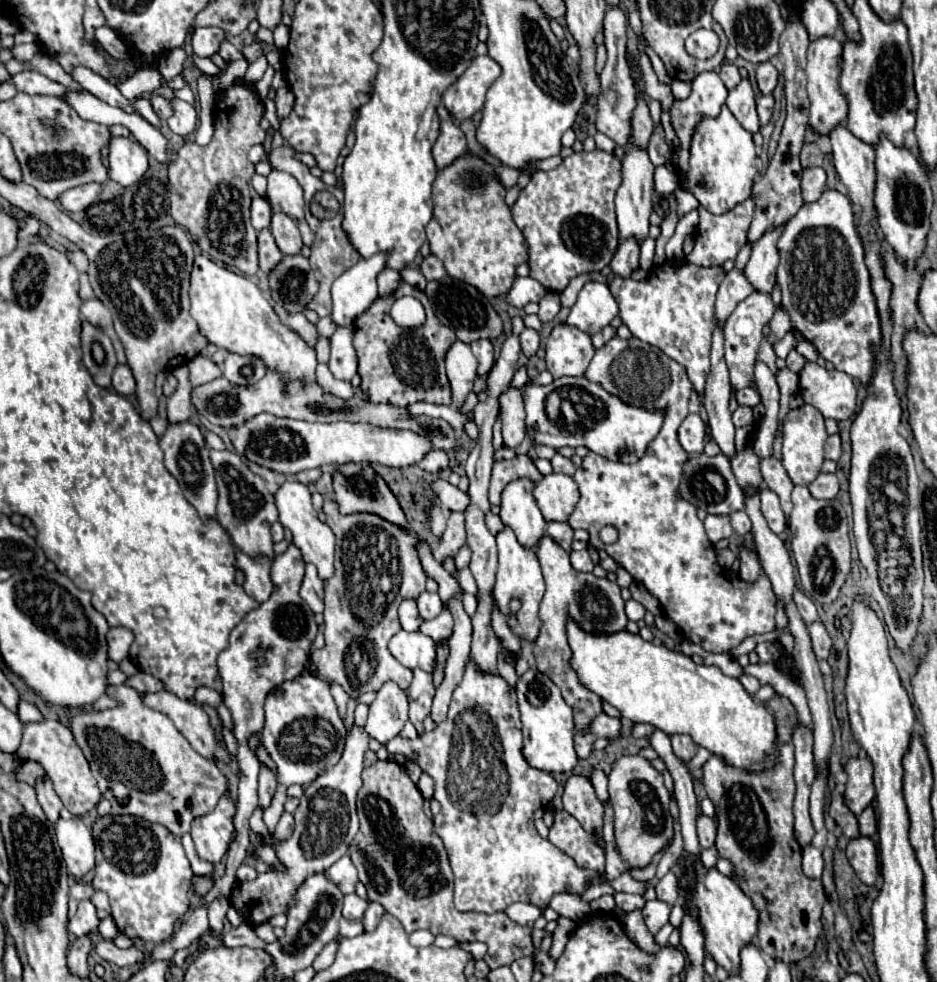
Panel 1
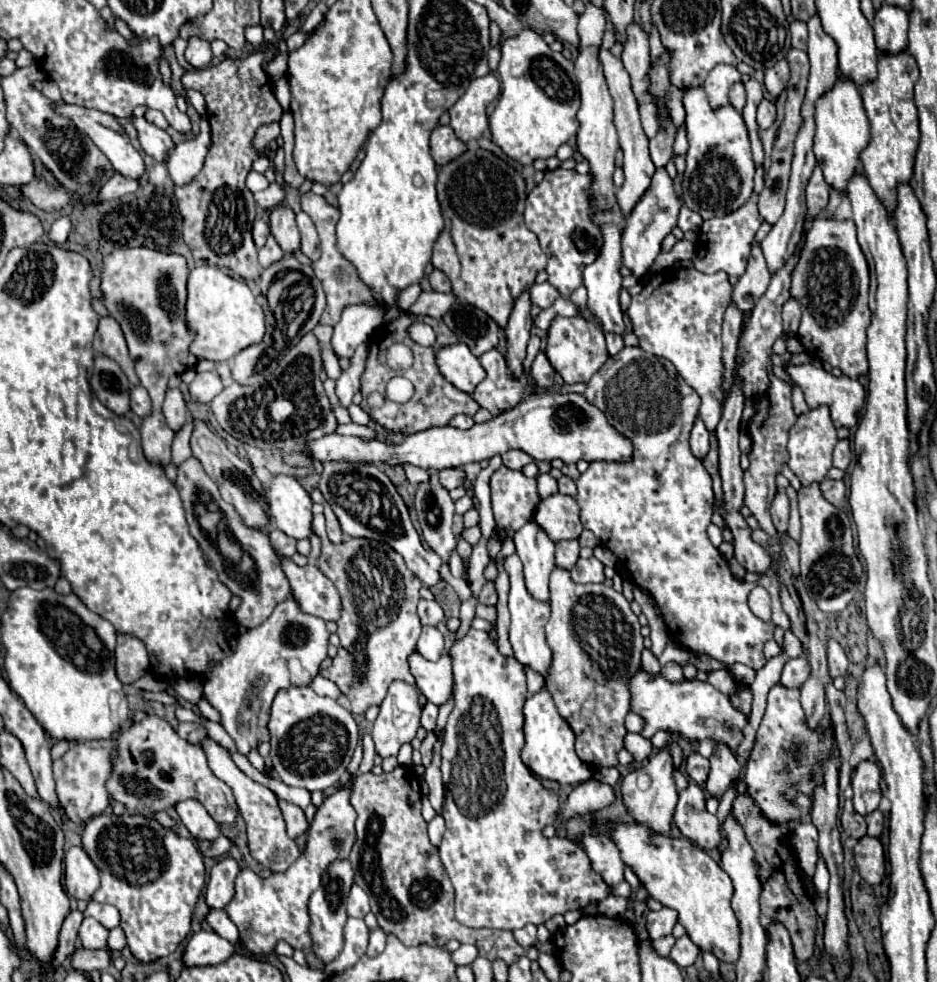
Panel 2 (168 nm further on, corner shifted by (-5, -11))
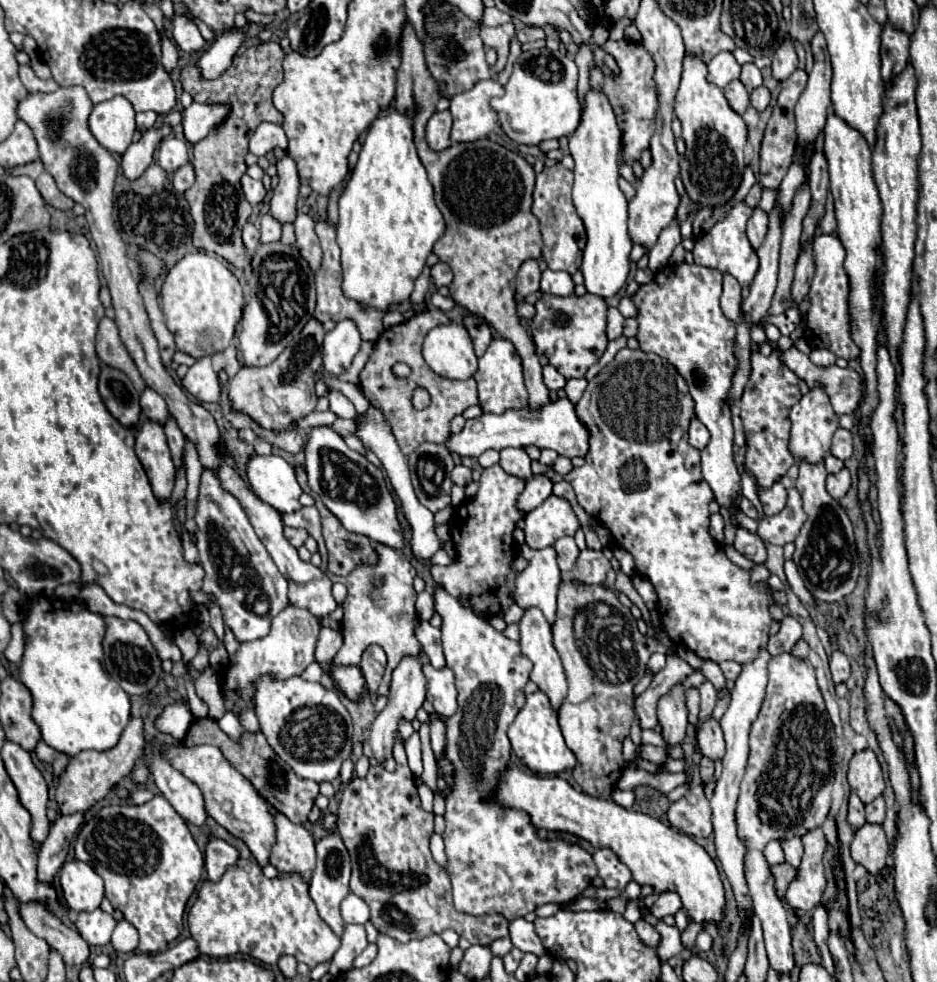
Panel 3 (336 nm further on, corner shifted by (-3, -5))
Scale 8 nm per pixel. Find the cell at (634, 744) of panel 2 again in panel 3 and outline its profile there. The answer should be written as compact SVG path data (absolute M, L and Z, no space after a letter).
M643 743L643 745L639 745L639 749L641 749L641 757L651 761L651 763L663 763L667 759L663 747L655 747L655 745L645 745Z

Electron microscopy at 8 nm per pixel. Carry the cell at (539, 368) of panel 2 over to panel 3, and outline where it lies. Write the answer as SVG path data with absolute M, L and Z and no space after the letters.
M545 365L543 367L543 381L545 381L545 385L551 389L551 391L559 391L559 389L563 389L565 387L565 377L553 367L553 365Z

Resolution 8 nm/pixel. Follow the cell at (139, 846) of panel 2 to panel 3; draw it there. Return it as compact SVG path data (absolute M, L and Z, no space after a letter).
M155 795L143 805L109 805L101 807L83 825L75 843L75 857L87 861L105 881L105 897L113 909L119 909L123 917L139 931L141 953L161 953L175 941L183 929L183 913L187 899L191 897L197 881L203 873L203 853L191 837L183 817L167 803L165 797Z

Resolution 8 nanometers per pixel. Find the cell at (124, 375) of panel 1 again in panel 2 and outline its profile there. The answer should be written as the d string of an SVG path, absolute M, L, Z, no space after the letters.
M141 385L131 389L131 411L137 413L139 417L151 415L151 397L149 397L147 389Z

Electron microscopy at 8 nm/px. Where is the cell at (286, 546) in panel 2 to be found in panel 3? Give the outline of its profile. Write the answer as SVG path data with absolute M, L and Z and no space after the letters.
M285 527L285 537L293 547L301 547L303 541L307 539L307 531L303 529L293 529L293 527Z

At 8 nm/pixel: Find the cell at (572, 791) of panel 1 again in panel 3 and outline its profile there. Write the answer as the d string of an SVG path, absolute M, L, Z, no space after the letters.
M595 849L593 851L593 861L599 869L599 877L603 879L605 887L609 889L623 889L631 881L631 871L627 865L619 861L615 851L611 849Z

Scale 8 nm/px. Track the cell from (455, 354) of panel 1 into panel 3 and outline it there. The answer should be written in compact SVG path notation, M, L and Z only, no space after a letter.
M449 323L431 329L423 343L425 363L441 377L465 381L477 371L477 355L463 325Z

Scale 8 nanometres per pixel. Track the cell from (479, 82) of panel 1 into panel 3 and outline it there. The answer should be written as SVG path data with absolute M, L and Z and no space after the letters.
M483 79L475 83L473 89L455 95L449 107L453 115L451 141L477 141L495 131L499 123L493 109L489 107L489 101L499 95L503 95L503 87L495 79Z

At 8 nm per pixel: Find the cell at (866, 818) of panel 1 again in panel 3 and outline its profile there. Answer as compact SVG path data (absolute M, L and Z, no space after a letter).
M877 797L873 803L869 803L869 805L865 805L865 817L867 817L867 823L883 823L883 819L885 819L885 801L883 801L883 797Z

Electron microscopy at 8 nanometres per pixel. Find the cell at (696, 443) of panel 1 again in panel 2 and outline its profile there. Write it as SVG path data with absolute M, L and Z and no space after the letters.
M701 419L695 421L691 431L691 453L697 459L703 459L709 453L709 431L705 429L705 423Z

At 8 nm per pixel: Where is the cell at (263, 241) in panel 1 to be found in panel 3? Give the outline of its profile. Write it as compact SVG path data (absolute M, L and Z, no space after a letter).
M269 213L261 219L261 243L275 243L281 239L281 223Z

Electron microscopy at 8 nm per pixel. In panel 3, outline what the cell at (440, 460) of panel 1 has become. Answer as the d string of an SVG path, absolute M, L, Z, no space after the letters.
M455 465L455 469L451 471L451 481L457 485L471 483L471 469L465 465Z

